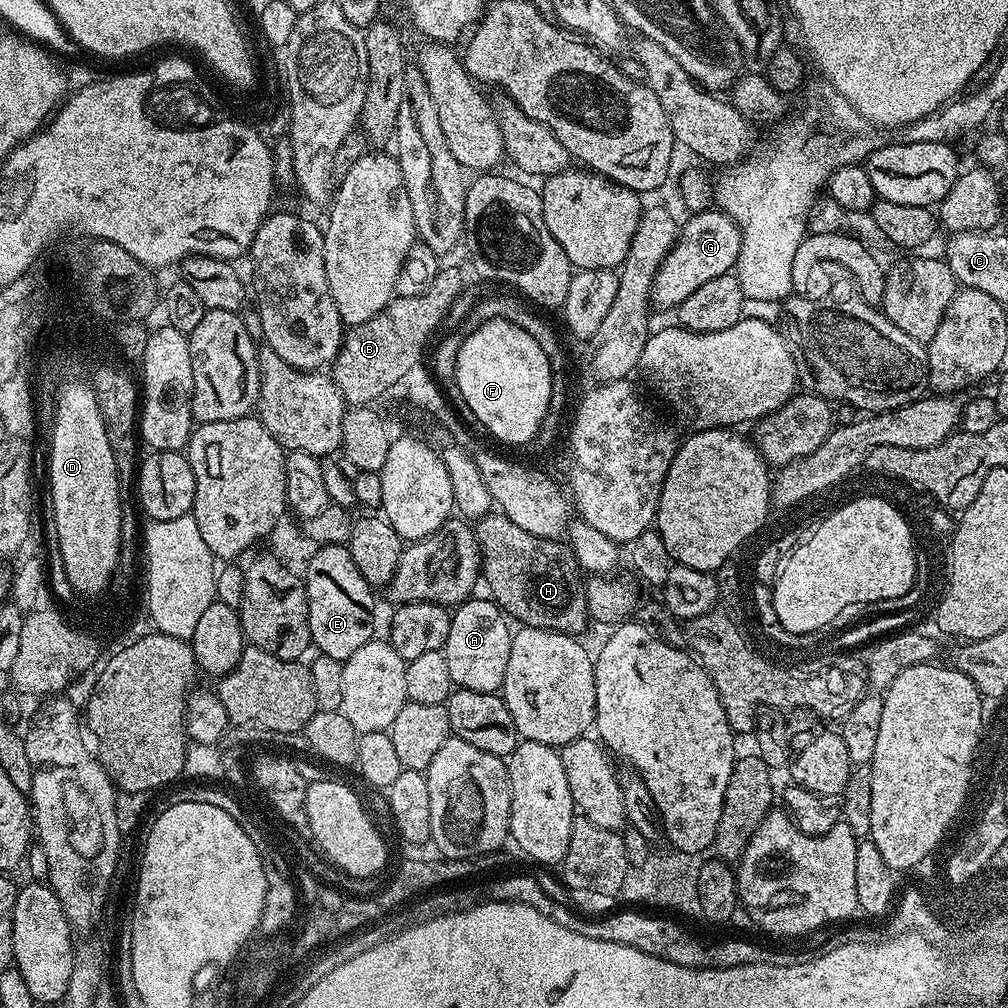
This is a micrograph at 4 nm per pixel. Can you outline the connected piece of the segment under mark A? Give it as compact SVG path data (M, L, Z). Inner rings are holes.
M469 598L464 601L463 604L459 605L451 613L452 621L450 622L450 634L446 634L446 642L442 649L444 657L446 658L446 666L450 666L450 678L452 679L453 685L456 688L465 688L466 690L478 690L479 692L495 692L499 693L504 687L504 679L506 678L506 662L510 662L510 646L512 645L512 633L513 629L508 628L510 625L509 617L501 611L499 605L495 600L491 598L485 598L485 600L476 600L477 598Z

